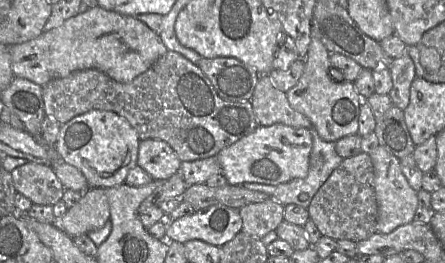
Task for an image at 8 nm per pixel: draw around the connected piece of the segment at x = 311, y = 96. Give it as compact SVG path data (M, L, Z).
M312 37L305 56L305 68L297 84L286 92L288 102L296 111L305 115L318 135L325 141L336 142L340 138L358 133L359 114L363 98L353 82L335 82L329 78L330 52L317 38Z

